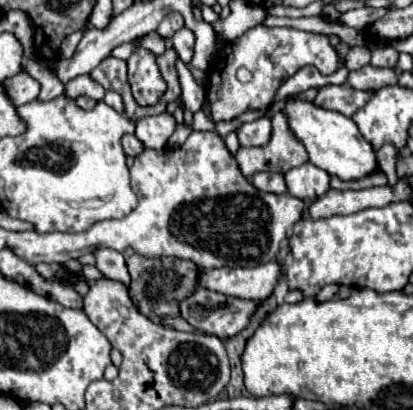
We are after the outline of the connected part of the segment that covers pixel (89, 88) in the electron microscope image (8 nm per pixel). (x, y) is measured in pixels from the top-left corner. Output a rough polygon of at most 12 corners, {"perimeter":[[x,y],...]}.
{"perimeter":[[89,75],[65,85],[67,97],[89,97],[101,101],[105,89]]}

